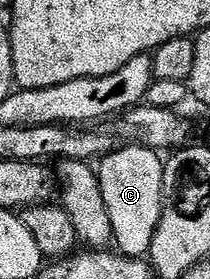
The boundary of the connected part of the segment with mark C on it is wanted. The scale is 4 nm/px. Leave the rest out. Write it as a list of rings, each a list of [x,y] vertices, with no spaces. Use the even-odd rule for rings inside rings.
[[[126,144],[99,159],[96,171],[99,176],[99,187],[102,188],[103,203],[106,204],[106,210],[110,215],[113,243],[117,251],[129,258],[145,257],[151,251],[154,232],[157,230],[158,220],[161,219],[161,194],[164,191],[163,157],[145,146]]]

